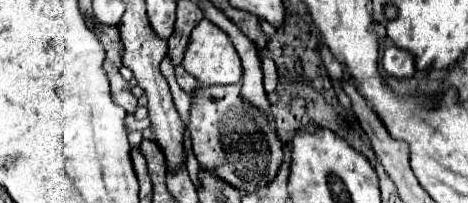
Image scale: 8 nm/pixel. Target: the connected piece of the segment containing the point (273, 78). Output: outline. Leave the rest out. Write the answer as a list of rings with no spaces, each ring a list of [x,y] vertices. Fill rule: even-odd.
[[[272,58],[262,60],[262,72],[264,72],[266,94],[272,94],[276,90],[276,84],[278,84],[278,70],[276,70],[276,64]]]

